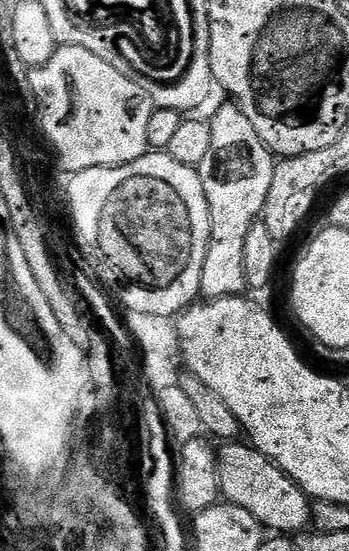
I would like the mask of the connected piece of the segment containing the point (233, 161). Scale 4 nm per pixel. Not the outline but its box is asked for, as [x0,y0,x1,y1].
[197,101,277,301]

